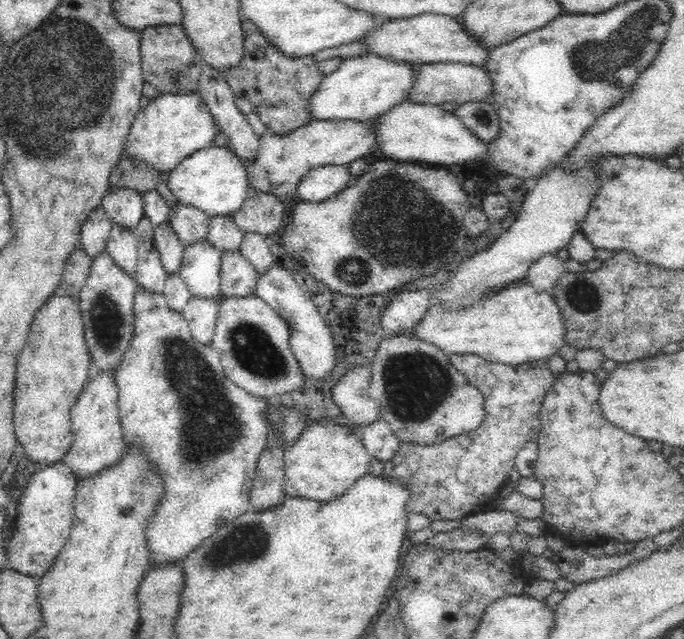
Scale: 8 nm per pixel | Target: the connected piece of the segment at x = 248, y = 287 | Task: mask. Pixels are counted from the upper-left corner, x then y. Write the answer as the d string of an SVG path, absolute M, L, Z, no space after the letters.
M239 250L221 254L220 272L219 294L222 294L222 297L245 298L255 295L259 274Z

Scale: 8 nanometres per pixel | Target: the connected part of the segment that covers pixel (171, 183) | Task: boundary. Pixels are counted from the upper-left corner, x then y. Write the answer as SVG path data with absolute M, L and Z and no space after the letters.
M208 146L184 158L167 172L166 186L179 204L187 204L205 212L206 216L229 216L248 198L248 184L244 162L225 146Z

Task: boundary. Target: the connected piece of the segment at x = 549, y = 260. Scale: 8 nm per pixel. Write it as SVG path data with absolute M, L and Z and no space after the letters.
M556 254L542 255L530 265L524 281L530 283L536 292L548 291L567 273L564 263Z

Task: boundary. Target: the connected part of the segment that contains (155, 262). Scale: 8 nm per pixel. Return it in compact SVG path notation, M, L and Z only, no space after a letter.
M146 214L134 231L137 242L137 267L133 279L146 292L162 295L169 274L165 271L154 244L154 228Z

